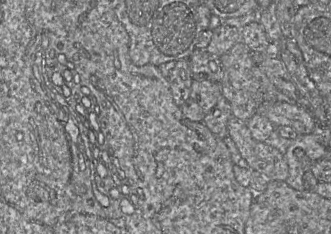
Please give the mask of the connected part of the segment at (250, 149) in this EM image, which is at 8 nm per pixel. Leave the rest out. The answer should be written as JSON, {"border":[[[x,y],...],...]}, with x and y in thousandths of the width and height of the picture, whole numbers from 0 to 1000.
{"border":[[[704,491],[686,521],[689,581],[752,714],[819,774],[861,774],[873,718],[855,658],[831,628],[770,598],[740,521]]]}

